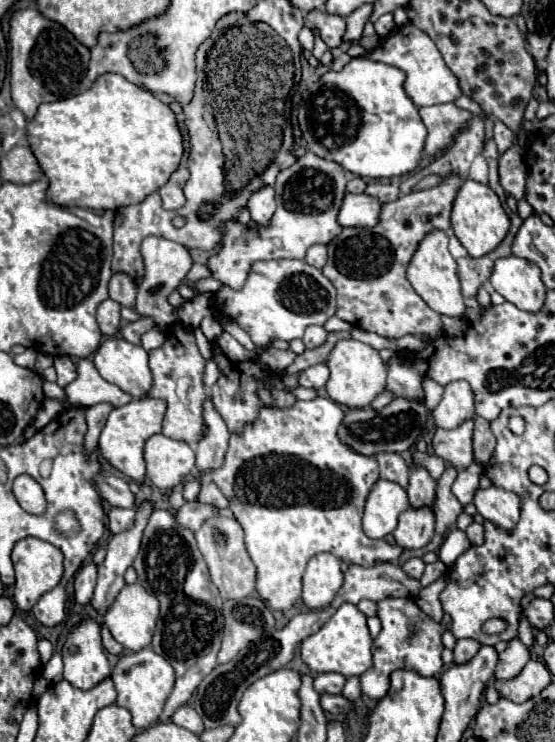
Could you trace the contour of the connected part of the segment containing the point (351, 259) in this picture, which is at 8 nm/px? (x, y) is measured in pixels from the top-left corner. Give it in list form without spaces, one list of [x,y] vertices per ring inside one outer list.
[[[451,175],[433,189],[401,195],[397,201],[383,205],[379,223],[375,227],[343,229],[343,233],[327,245],[329,261],[323,267],[323,275],[337,289],[339,319],[387,339],[399,339],[403,335],[423,335],[425,339],[433,341],[443,335],[441,315],[435,313],[415,293],[405,277],[405,271],[427,233],[435,229],[449,231],[449,215],[459,183],[461,179]]]

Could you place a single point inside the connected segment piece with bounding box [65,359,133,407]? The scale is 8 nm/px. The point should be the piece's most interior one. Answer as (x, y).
(89, 388)

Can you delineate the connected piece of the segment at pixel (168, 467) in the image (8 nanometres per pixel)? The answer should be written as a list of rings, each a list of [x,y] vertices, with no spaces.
[[[159,433],[159,435],[153,435],[151,439],[147,439],[145,461],[147,461],[147,479],[159,489],[171,489],[171,487],[177,487],[179,483],[183,483],[183,477],[193,471],[195,451],[187,443],[169,439]]]

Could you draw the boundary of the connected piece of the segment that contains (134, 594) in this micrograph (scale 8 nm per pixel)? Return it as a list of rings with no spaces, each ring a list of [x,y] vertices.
[[[135,583],[123,587],[111,605],[111,611],[103,617],[103,623],[107,623],[111,635],[125,649],[141,651],[151,645],[157,617],[159,601]]]

